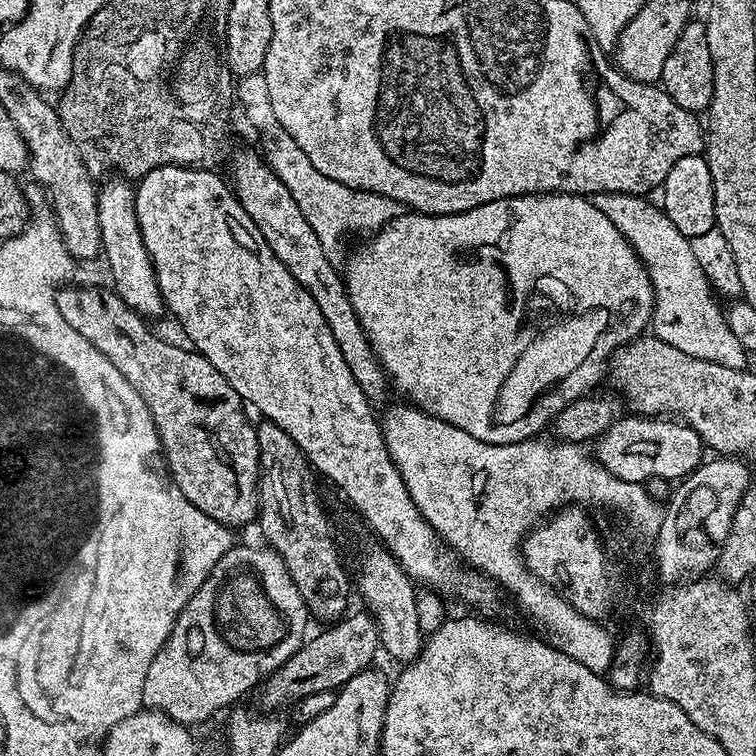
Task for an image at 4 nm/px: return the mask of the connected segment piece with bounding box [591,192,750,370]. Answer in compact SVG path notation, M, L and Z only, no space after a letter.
M600 192L597 196L591 197L593 206L602 210L602 214L606 214L606 218L610 218L614 226L618 226L618 230L626 238L626 242L630 242L630 246L635 250L644 264L644 269L648 272L652 283L651 331L658 338L662 338L662 342L670 342L670 346L678 346L682 354L690 354L706 362L718 362L718 366L730 366L730 370L747 369L750 354L744 349L742 342L734 338L728 325L725 309L716 305L718 297L708 285L706 274L702 274L702 266L698 266L698 261L694 258L691 239L684 236L682 230L674 226L674 222L670 222L670 218L664 213L659 203L651 204L648 200L651 199L621 192Z

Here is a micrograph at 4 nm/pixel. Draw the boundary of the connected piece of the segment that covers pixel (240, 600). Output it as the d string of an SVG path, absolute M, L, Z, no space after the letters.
M240 546L228 549L206 580L195 585L184 600L183 608L172 624L172 633L158 650L154 662L150 662L150 670L146 673L142 687L145 709L164 712L171 720L185 726L200 724L215 712L223 713L229 706L240 702L235 700L242 699L248 691L251 693L304 644L304 631L310 623L310 615L286 562L272 547Z

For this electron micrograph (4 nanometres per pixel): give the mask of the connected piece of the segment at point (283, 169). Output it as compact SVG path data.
M263 71L239 77L234 96L239 107L240 104L244 107L249 122L260 131L260 136L264 139L263 159L272 167L272 173L282 181L286 190L290 190L290 198L298 202L298 210L302 210L302 218L306 218L314 234L318 234L318 242L322 242L326 258L336 262L339 261L340 255L345 255L344 239L351 232L375 234L395 216L401 215L402 205L396 200L386 198L382 194L342 186L342 182L334 182L334 178L326 178L326 174L318 174L318 170L314 170L310 158L302 154L294 138L290 138L290 134L282 130L278 118L274 118L274 106L270 106L270 90L266 90Z

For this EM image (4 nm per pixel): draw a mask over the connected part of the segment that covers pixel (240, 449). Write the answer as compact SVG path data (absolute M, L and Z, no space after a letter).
M61 287L56 293L56 305L62 318L66 318L66 322L70 322L70 326L74 326L74 330L86 338L86 342L102 350L102 354L106 354L106 358L118 366L122 378L126 378L126 382L130 382L130 386L134 386L140 395L140 404L150 410L160 439L162 460L177 493L232 530L238 530L251 520L253 523L260 506L258 438L253 422L251 424L244 413L246 405L234 386L230 386L230 382L226 382L226 378L222 378L222 374L218 374L218 370L214 370L214 366L210 366L200 352L185 351L162 342L155 331L150 326L148 328L145 317L128 306L116 291L108 288Z

